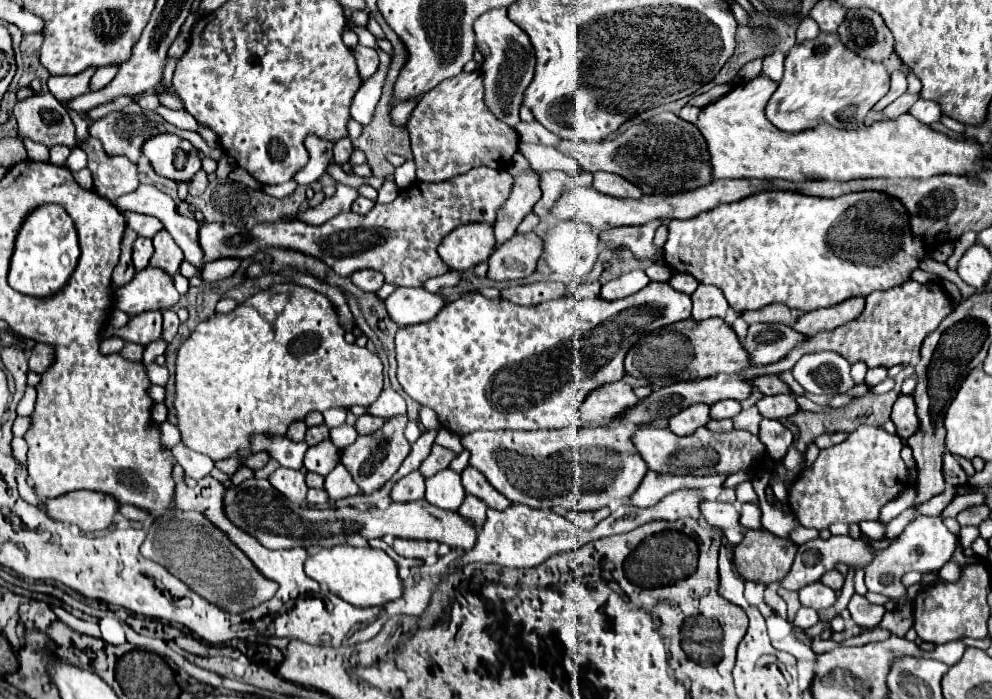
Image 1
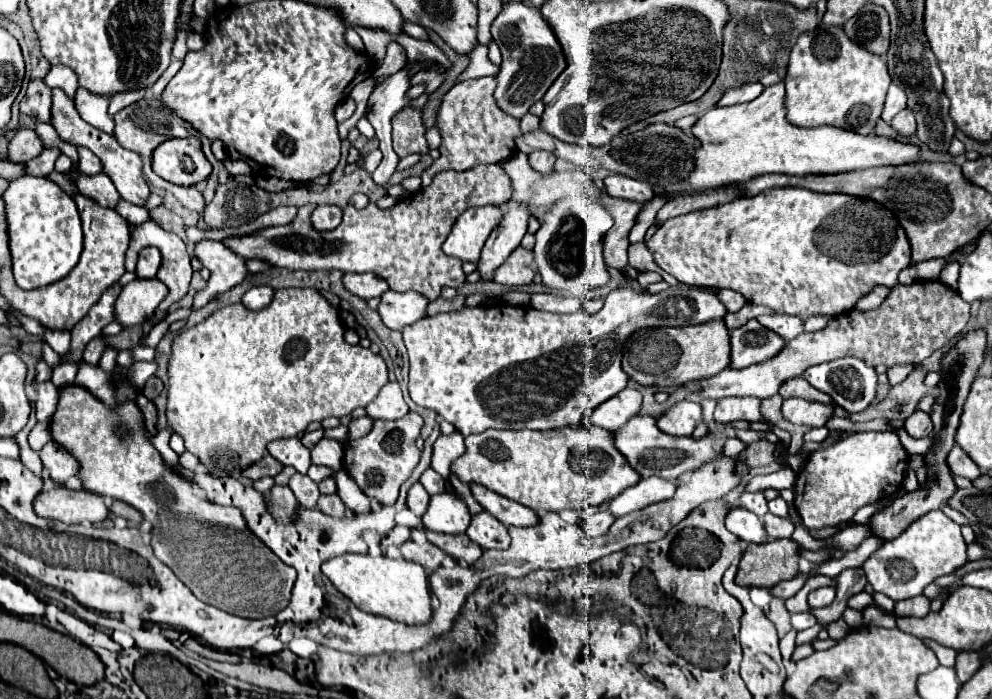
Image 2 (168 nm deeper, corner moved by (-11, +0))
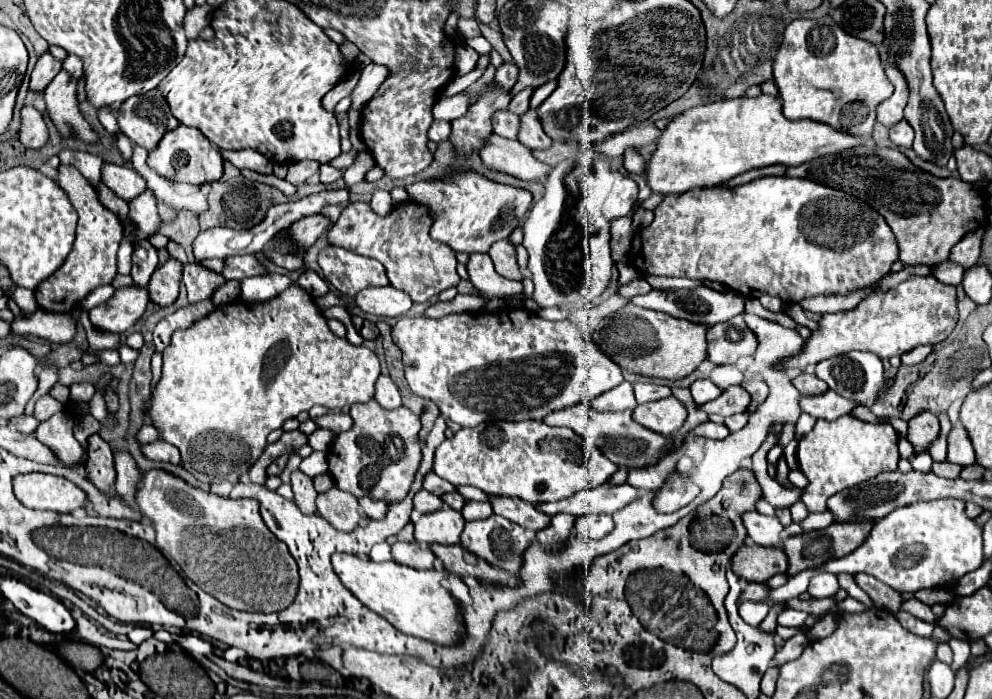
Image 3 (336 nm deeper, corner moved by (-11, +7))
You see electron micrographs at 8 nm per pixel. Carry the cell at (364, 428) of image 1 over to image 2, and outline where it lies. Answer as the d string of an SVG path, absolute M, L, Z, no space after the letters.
M364 416L364 418L356 418L348 424L348 440L356 440L360 436L366 436L366 432L370 432L372 428L372 418Z

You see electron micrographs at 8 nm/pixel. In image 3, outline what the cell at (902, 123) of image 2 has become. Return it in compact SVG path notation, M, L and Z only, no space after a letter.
M898 121L896 125L890 127L890 139L898 147L910 147L914 141L914 129L910 127L908 121Z

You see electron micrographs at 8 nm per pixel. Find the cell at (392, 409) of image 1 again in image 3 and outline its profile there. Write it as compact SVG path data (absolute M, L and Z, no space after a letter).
M380 375L378 381L376 381L376 393L374 393L374 399L380 403L380 407L384 409L398 409L402 405L402 399L400 399L400 393L394 385L394 381L386 375Z

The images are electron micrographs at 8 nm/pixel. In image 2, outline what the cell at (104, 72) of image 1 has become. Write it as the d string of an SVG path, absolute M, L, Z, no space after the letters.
M78 88L76 94L74 94L74 104L76 104L76 110L78 114L90 122L94 128L106 132L106 134L112 134L114 130L114 120L108 116L108 100L106 96L98 96L98 94L90 94L88 90L84 88Z

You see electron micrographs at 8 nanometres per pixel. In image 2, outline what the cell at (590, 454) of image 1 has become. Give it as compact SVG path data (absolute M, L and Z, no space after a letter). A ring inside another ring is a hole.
M560 428L560 430L486 430L482 434L470 434L464 438L466 452L456 458L450 464L450 472L460 478L464 484L482 484L484 488L510 498L514 502L520 502L534 512L546 510L546 512L558 512L564 508L570 510L582 510L586 506L598 506L604 500L616 498L622 490L638 484L640 476L626 458L614 448L612 434L602 428ZM570 464L578 464L578 470L574 470ZM588 472L588 476L584 474Z

